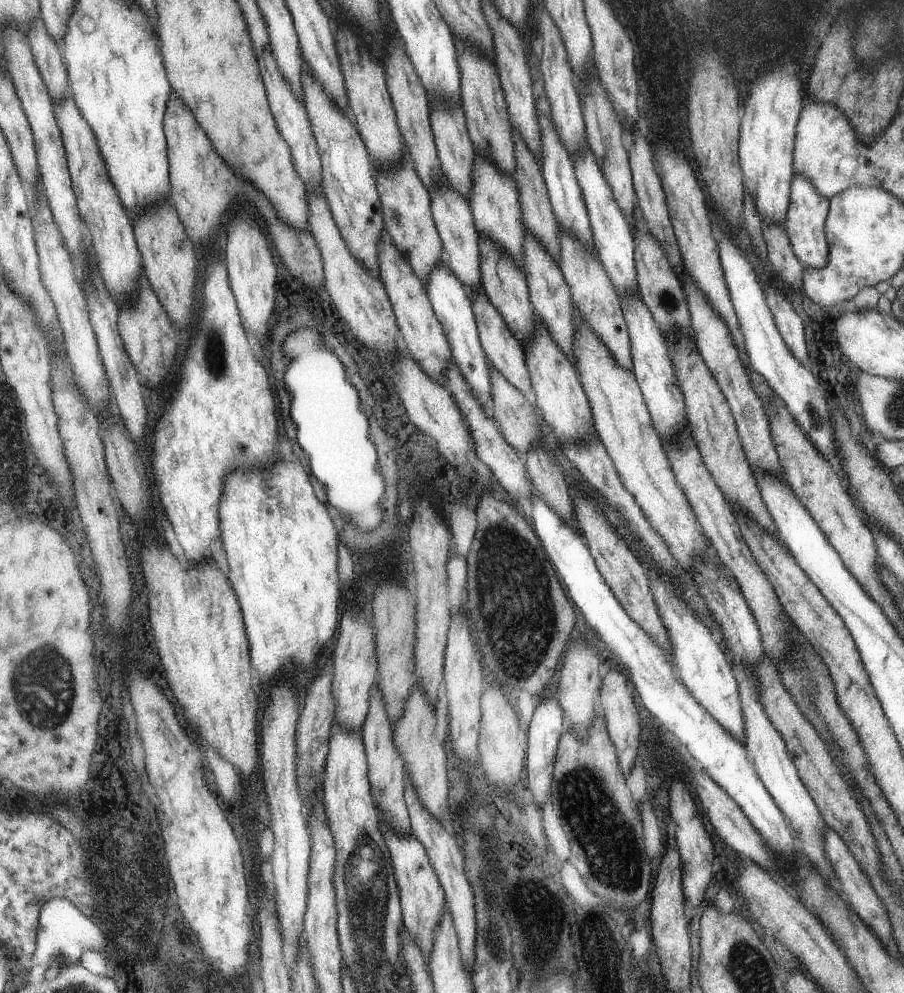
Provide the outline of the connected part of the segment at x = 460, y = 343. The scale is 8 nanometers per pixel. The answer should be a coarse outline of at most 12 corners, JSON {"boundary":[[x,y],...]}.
{"boundary":[[445,258],[428,280],[451,360],[493,400],[491,363],[472,302]]}

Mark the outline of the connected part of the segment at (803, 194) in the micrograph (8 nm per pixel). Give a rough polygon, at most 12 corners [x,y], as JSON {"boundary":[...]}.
{"boundary":[[804,174],[792,182],[784,224],[810,269],[830,257],[831,201]]}

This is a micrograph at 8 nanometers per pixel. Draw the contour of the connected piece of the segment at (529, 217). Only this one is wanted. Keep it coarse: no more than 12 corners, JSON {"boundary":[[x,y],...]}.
{"boundary":[[513,128],[523,221],[560,261],[558,219],[540,163]]}

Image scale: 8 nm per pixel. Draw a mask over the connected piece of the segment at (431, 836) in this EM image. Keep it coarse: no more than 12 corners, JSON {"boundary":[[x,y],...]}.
{"boundary":[[406,776],[413,836],[446,892],[463,960],[475,962],[474,894],[462,850]]}

